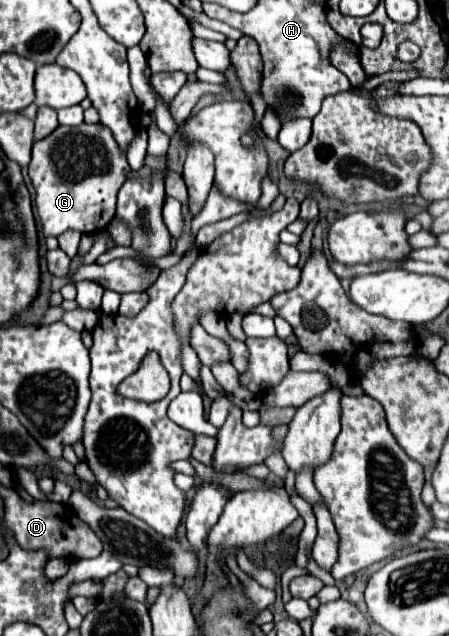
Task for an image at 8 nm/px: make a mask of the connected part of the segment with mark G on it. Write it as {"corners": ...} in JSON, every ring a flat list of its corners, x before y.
{"corners":[[80,124,76,128,58,126,50,136,34,142,28,176,36,190,36,208,44,236,60,236,66,230,78,230,82,234,104,230,114,218,116,194,124,184,128,170,130,166,126,162,126,156,118,152,118,144,114,144,112,132,108,128,102,128,102,124]]}

